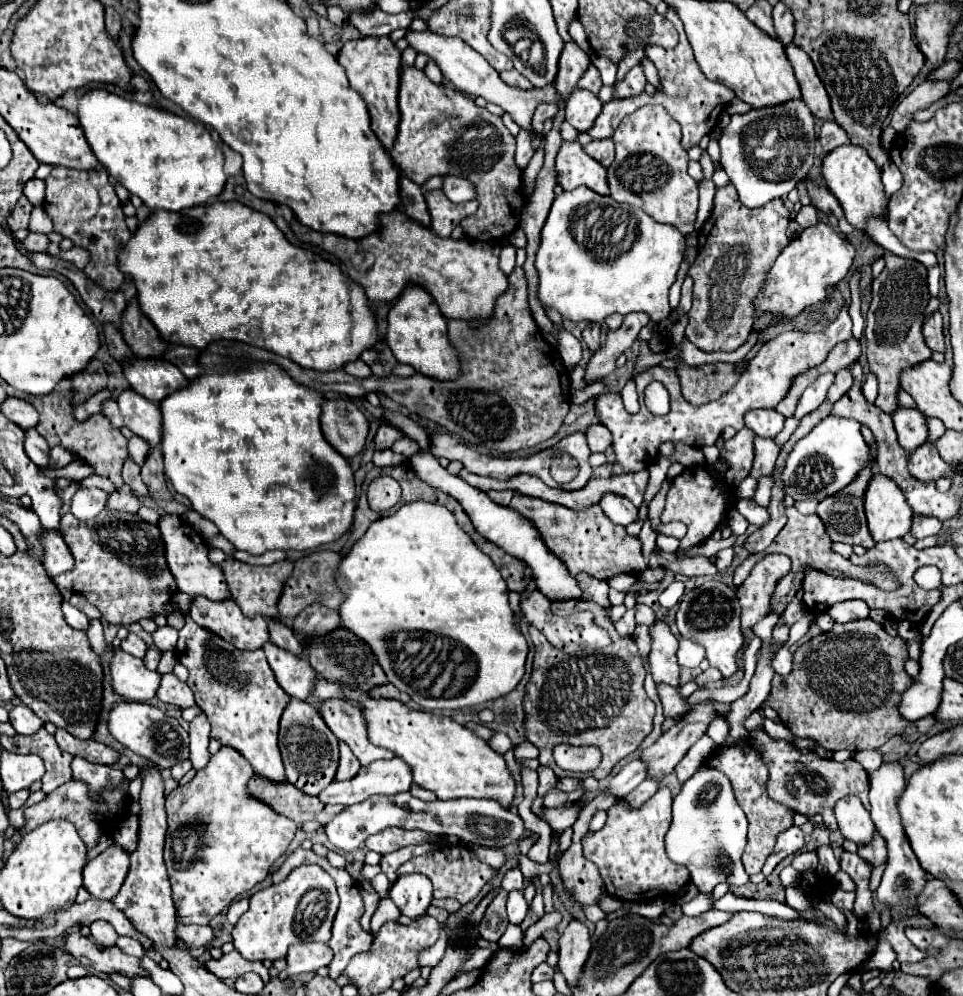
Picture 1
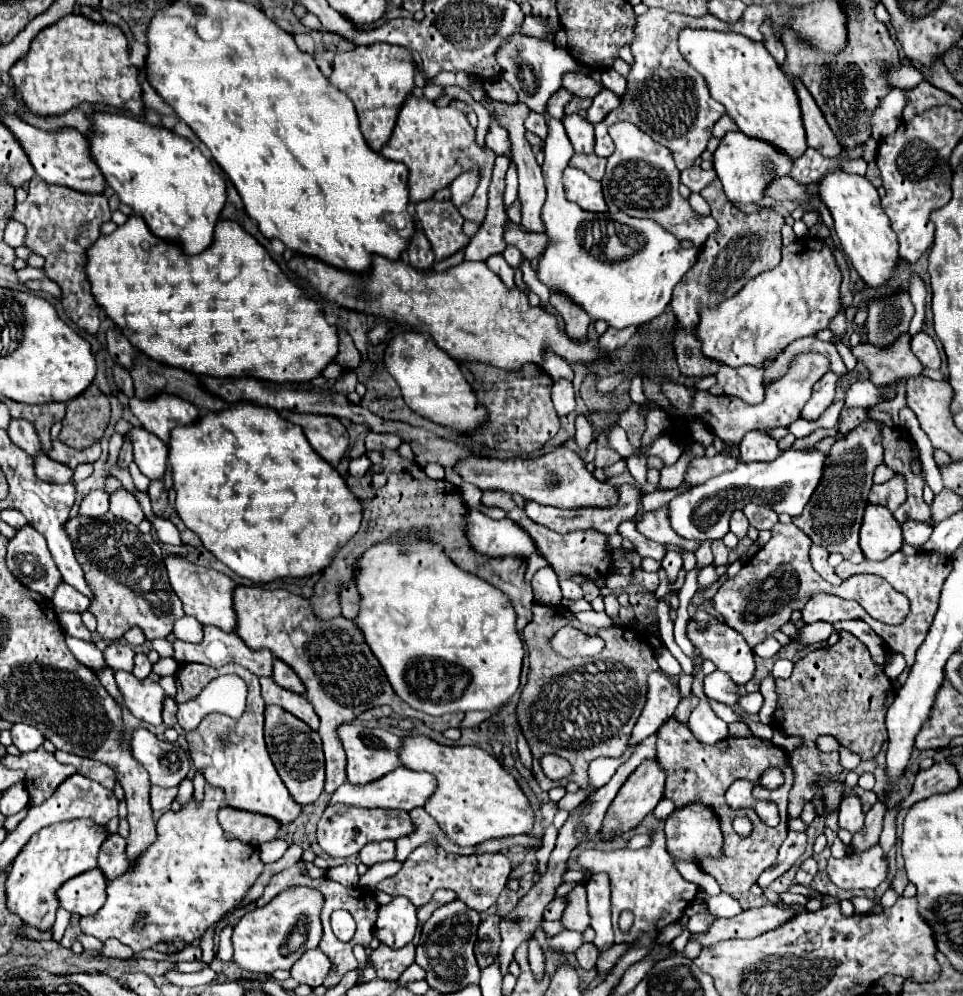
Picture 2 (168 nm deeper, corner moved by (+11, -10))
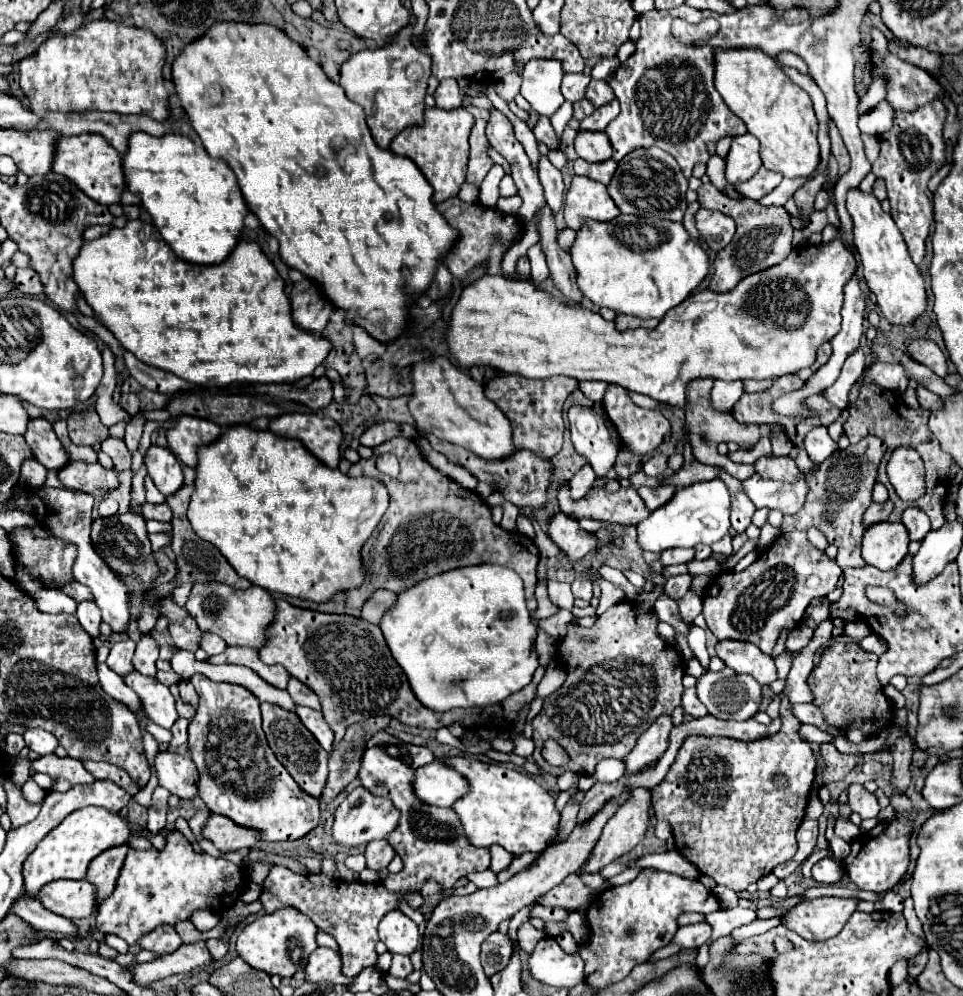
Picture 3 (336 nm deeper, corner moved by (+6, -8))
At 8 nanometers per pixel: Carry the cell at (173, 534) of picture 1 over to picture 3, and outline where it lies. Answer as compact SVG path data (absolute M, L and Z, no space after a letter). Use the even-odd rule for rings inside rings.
M193 583L185 609L197 621L199 629L217 633L223 641L227 641L227 645L249 645L259 649L265 643L265 627L273 621L275 603L273 597L257 585L251 585L249 589L235 589L225 583Z

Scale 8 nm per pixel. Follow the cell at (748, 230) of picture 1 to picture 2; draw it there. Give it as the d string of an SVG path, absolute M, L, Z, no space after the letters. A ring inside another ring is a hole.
M718 179L706 185L700 191L700 195L708 201L712 209L712 217L720 223L720 231L718 235L708 239L708 243L700 249L696 267L692 267L692 271L688 271L688 275L678 283L670 303L680 325L680 331L676 333L676 345L674 345L676 361L680 373L686 377L714 375L720 367L718 363L712 363L710 359L704 359L704 355L700 355L700 343L696 343L696 337L692 335L694 325L698 323L698 309L702 305L716 305L720 303L720 299L728 299L736 295L736 291L740 291L740 287L744 287L746 281L776 267L782 259L780 229L784 225L784 217L778 211L762 209L760 213L750 213L750 215L742 213L728 201L722 183Z

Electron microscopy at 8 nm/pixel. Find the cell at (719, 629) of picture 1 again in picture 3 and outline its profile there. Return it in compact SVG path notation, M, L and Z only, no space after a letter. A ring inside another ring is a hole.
M719 641L715 645L717 657L735 673L747 673L757 683L769 685L777 679L771 655L765 655L757 645L745 641Z

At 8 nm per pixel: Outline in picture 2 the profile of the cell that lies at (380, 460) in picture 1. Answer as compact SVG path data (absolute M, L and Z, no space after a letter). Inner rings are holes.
M358 457L358 459L352 459L350 461L350 475L354 475L354 477L362 477L368 469L370 469L370 459L368 457Z

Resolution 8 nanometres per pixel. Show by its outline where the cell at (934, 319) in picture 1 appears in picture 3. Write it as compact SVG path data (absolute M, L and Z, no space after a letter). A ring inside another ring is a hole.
M915 339L907 347L907 351L915 361L919 361L919 363L927 365L929 369L933 369L939 377L943 377L947 373L947 359L945 359L943 351L937 347L935 341L931 341L931 339Z

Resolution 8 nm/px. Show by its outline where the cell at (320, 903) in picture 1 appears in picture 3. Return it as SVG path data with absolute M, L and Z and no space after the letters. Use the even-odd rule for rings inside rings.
M281 907L277 913L261 915L253 923L245 925L237 937L237 953L243 961L247 961L253 969L261 969L269 975L291 977L295 971L305 969L307 957L317 949L317 925L309 921L299 909Z

